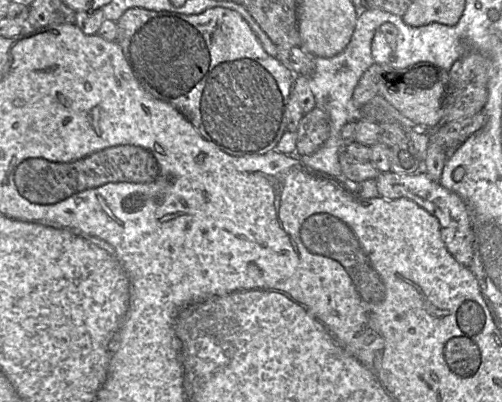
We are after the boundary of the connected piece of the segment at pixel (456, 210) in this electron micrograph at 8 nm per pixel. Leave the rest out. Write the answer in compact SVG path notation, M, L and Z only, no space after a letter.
M423 170L416 174L380 172L375 181L380 197L408 198L435 216L439 221L441 236L448 252L458 263L468 268L473 255L472 221L470 211L459 195L443 187L440 182L432 180Z

